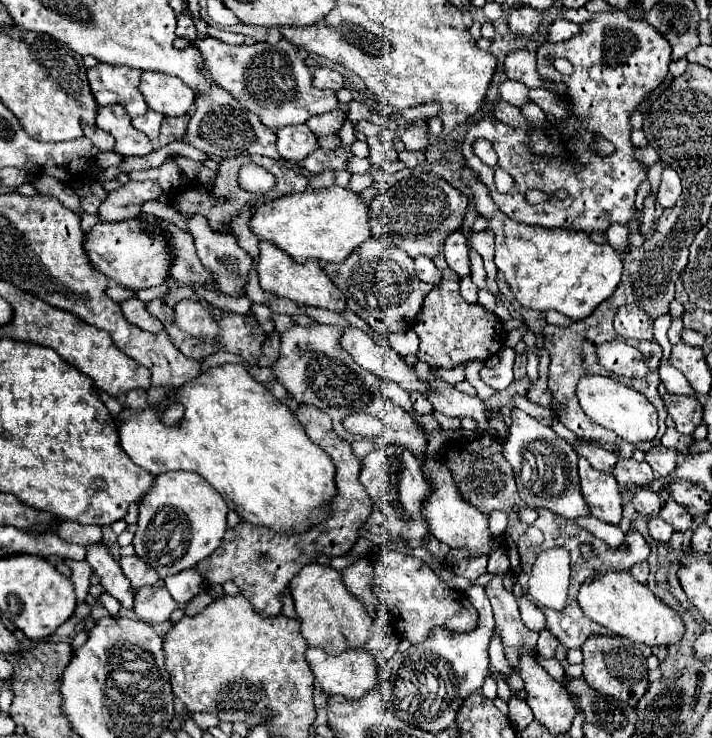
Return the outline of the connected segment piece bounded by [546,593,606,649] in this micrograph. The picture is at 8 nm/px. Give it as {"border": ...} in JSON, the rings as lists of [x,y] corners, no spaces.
{"border":[[[568,593],[566,609],[562,609],[562,613],[546,613],[546,617],[548,617],[548,631],[556,635],[566,649],[578,649],[588,639],[590,633],[606,633],[604,627],[594,623],[582,613],[576,601],[576,593]]]}

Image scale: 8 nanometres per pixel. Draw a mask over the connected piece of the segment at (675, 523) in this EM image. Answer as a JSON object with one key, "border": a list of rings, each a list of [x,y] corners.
{"border":[[[668,499],[668,501],[662,505],[658,517],[662,517],[666,523],[670,523],[676,531],[682,531],[682,533],[684,533],[688,527],[692,527],[692,517],[690,517],[690,513],[686,513],[686,509],[682,509],[682,507],[680,507],[676,501],[672,501],[672,499]]]}

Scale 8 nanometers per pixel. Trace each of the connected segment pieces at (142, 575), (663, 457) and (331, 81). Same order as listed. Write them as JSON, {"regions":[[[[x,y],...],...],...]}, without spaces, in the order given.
{"regions":[[[[132,555],[132,557],[122,557],[120,559],[120,567],[124,571],[124,575],[130,579],[130,585],[134,589],[146,587],[146,585],[156,585],[158,583],[158,573],[154,569],[150,569],[150,565],[146,565],[140,557]]],[[[654,447],[646,453],[646,461],[648,465],[654,469],[656,477],[666,477],[670,471],[674,471],[676,467],[676,451],[674,449],[666,449],[666,447]]],[[[316,67],[312,73],[312,85],[318,89],[330,89],[338,91],[344,87],[344,79],[338,71],[328,69],[328,67]]]]}

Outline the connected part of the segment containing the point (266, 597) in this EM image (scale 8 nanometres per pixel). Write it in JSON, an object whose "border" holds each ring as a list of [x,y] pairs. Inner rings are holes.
{"border":[[[300,405],[294,411],[294,415],[304,425],[308,437],[312,437],[312,441],[320,445],[336,465],[338,495],[332,501],[334,515],[328,517],[328,521],[316,525],[314,529],[308,529],[306,533],[292,533],[292,535],[274,533],[272,529],[262,529],[240,521],[234,529],[228,529],[224,533],[220,547],[198,565],[198,571],[206,577],[208,583],[234,581],[240,593],[254,605],[254,609],[266,617],[274,617],[282,611],[282,593],[288,587],[290,579],[304,565],[314,563],[320,553],[326,553],[330,557],[348,553],[352,545],[358,541],[360,529],[368,521],[372,511],[372,501],[364,485],[358,481],[362,471],[362,461],[354,455],[350,443],[336,435],[330,417],[326,417],[326,413],[322,413],[314,405]]]}

